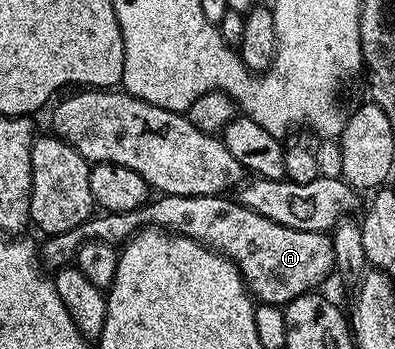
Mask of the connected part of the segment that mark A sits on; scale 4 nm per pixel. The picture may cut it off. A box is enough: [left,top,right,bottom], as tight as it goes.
[41,195,335,305]

